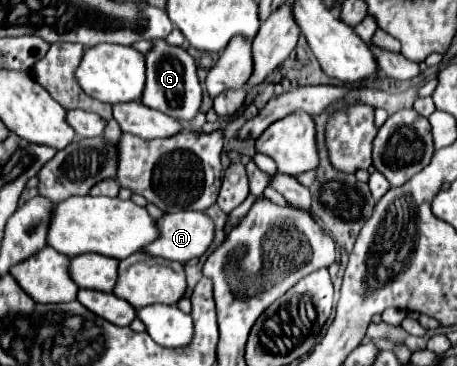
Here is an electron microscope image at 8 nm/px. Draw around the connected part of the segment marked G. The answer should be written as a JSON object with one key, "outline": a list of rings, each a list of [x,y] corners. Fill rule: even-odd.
{"outline":[[[165,39],[151,41],[151,49],[145,53],[147,61],[147,83],[141,101],[157,111],[163,111],[165,115],[189,121],[195,117],[201,105],[201,83],[197,79],[197,63],[183,47],[169,45]]]}

